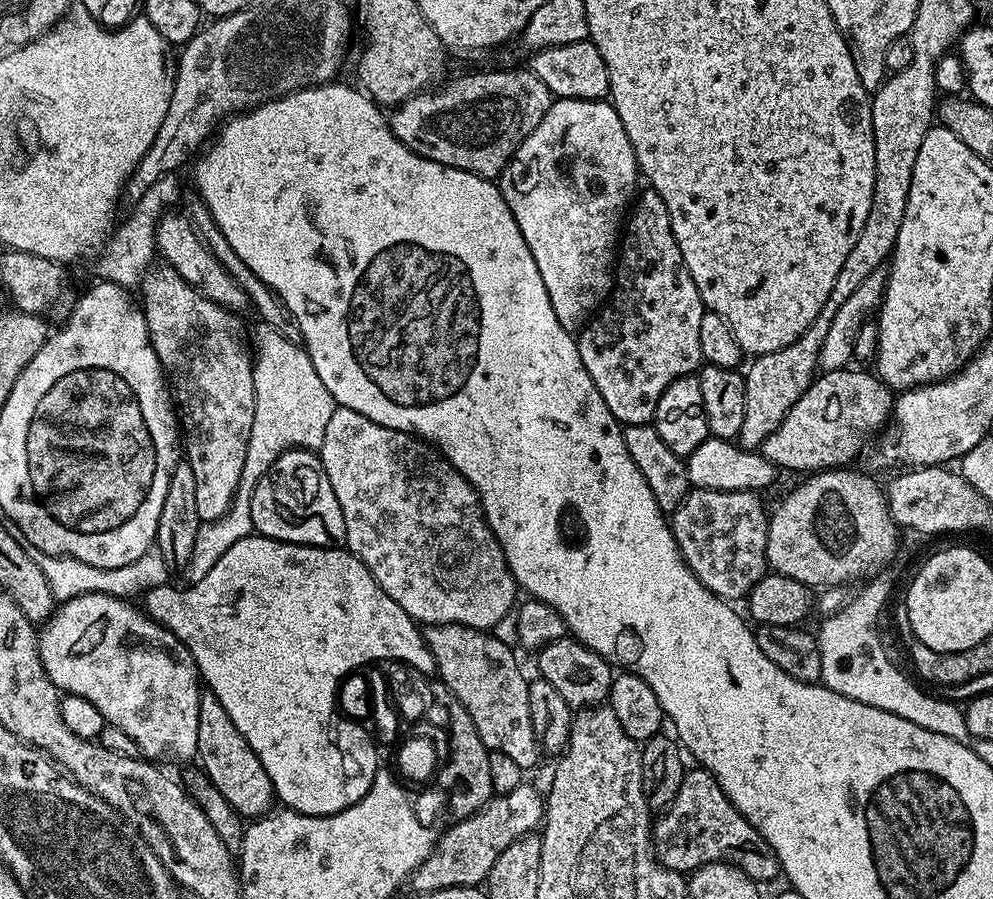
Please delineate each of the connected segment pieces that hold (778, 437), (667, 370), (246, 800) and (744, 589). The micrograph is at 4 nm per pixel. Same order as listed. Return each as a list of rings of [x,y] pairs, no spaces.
[[[849,366],[833,372],[821,371],[812,381],[811,386],[802,394],[802,398],[798,398],[798,402],[794,402],[794,406],[790,406],[790,410],[786,414],[786,418],[782,418],[778,430],[774,430],[774,434],[770,434],[770,438],[766,438],[766,442],[762,445],[763,456],[775,464],[777,469],[789,468],[792,472],[800,472],[799,474],[811,474],[851,465],[856,451],[876,431],[879,433],[889,423],[894,412],[893,389],[871,371],[868,371],[869,373],[855,372],[854,369],[855,367]]]
[[[651,186],[645,187],[643,192],[644,189],[635,197],[626,220],[612,291],[603,307],[578,333],[582,366],[586,366],[590,378],[594,378],[602,402],[610,406],[610,414],[614,414],[614,418],[624,426],[652,424],[656,419],[658,398],[662,398],[666,386],[678,378],[693,375],[704,360],[698,333],[706,309],[698,294],[698,286],[694,286],[682,250],[678,250],[666,202],[662,202]]]
[[[207,688],[201,689],[199,696],[196,753],[205,776],[241,817],[253,820],[271,811],[276,795],[266,768],[231,721],[230,714],[222,710],[217,696]]]
[[[692,488],[687,498],[671,513],[670,523],[675,541],[684,560],[692,572],[716,596],[729,602],[736,598],[747,597],[750,589],[767,575],[768,567],[765,558],[766,542],[768,541],[769,515],[764,512],[764,504],[759,493],[746,491],[716,491],[706,488]]]

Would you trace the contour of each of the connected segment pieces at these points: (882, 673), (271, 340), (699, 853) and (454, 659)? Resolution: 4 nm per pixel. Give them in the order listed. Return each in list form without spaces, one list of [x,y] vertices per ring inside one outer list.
[[[880,578],[869,579],[867,581],[869,584],[853,600],[851,597],[844,607],[831,613],[825,619],[828,621],[821,626],[820,632],[818,631],[822,654],[820,680],[827,688],[832,688],[838,694],[854,698],[854,702],[866,702],[866,706],[878,706],[878,710],[898,714],[898,718],[906,718],[906,722],[922,726],[922,730],[930,730],[934,734],[946,734],[946,738],[963,741],[966,736],[964,708],[923,692],[919,688],[921,685],[915,679],[907,680],[892,665],[891,658],[884,653],[884,648],[880,645],[880,636],[876,633],[876,619],[879,618],[892,588],[886,581],[876,579]]]
[[[256,322],[253,326],[252,340],[256,343],[252,365],[256,405],[254,426],[250,426],[250,438],[246,446],[246,466],[242,466],[242,478],[238,478],[238,490],[226,514],[200,525],[198,538],[194,538],[194,550],[186,565],[189,581],[206,578],[214,562],[218,562],[218,558],[222,558],[222,554],[226,554],[234,542],[253,535],[252,492],[256,484],[283,452],[289,452],[292,448],[320,449],[322,438],[326,438],[330,414],[334,414],[338,406],[330,390],[326,390],[322,378],[318,378],[318,370],[314,370],[314,362],[310,362],[304,347],[290,342],[290,338],[282,338],[274,326],[266,326],[263,322]]]
[[[692,766],[685,771],[674,802],[655,817],[652,846],[656,850],[656,859],[664,868],[681,874],[691,874],[701,864],[722,863],[733,864],[757,882],[781,875],[774,850],[762,838],[762,834],[758,834],[758,830],[750,826],[746,818],[742,818],[712,773],[702,766]]]
[[[433,624],[425,627],[423,634],[432,651],[436,672],[448,687],[445,689],[474,718],[478,738],[482,738],[488,751],[507,754],[520,768],[531,770],[542,757],[542,749],[530,722],[528,680],[520,673],[513,649],[491,631],[461,624]]]

